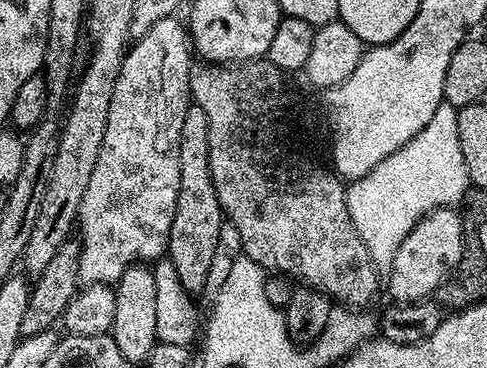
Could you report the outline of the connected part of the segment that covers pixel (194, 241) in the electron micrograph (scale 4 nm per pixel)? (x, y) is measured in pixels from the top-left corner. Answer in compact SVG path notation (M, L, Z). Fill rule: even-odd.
M191 103L184 114L184 122L180 126L178 157L180 158L180 188L166 252L172 266L176 266L176 274L184 290L197 294L198 291L201 293L205 289L208 270L212 270L212 254L216 254L216 242L220 238L224 217L210 173L208 118L196 103Z

